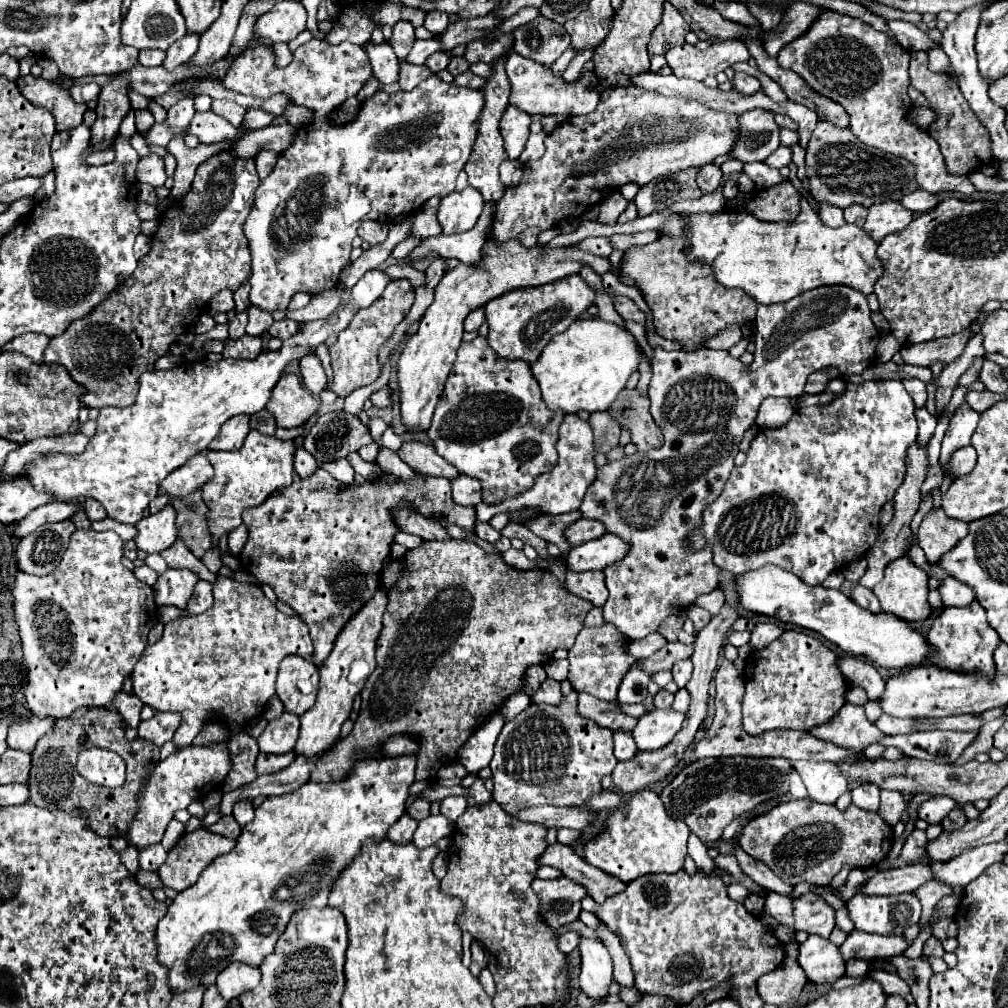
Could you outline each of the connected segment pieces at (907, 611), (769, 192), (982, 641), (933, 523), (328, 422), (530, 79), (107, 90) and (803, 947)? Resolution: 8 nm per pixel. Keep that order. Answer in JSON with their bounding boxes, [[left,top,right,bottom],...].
[[874,556,930,622],[744,180,802,222],[928,600,1000,674],[916,487,968,564],[304,410,372,462],[504,52,602,116],[90,76,132,148],[798,936,844,984]]

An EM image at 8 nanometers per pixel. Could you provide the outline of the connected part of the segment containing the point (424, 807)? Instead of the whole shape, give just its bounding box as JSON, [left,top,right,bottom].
[406,798,430,822]

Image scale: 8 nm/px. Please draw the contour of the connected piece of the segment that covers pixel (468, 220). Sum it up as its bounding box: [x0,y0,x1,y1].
[438,186,482,234]

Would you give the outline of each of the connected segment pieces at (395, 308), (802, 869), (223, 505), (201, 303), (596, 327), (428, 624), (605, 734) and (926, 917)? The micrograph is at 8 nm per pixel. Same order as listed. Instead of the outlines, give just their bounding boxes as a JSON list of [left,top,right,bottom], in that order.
[[326,278,414,398],[740,798,884,884],[202,430,296,542],[44,152,258,408],[530,318,640,414],[310,538,592,796],[490,690,616,814],[914,880,962,929]]

